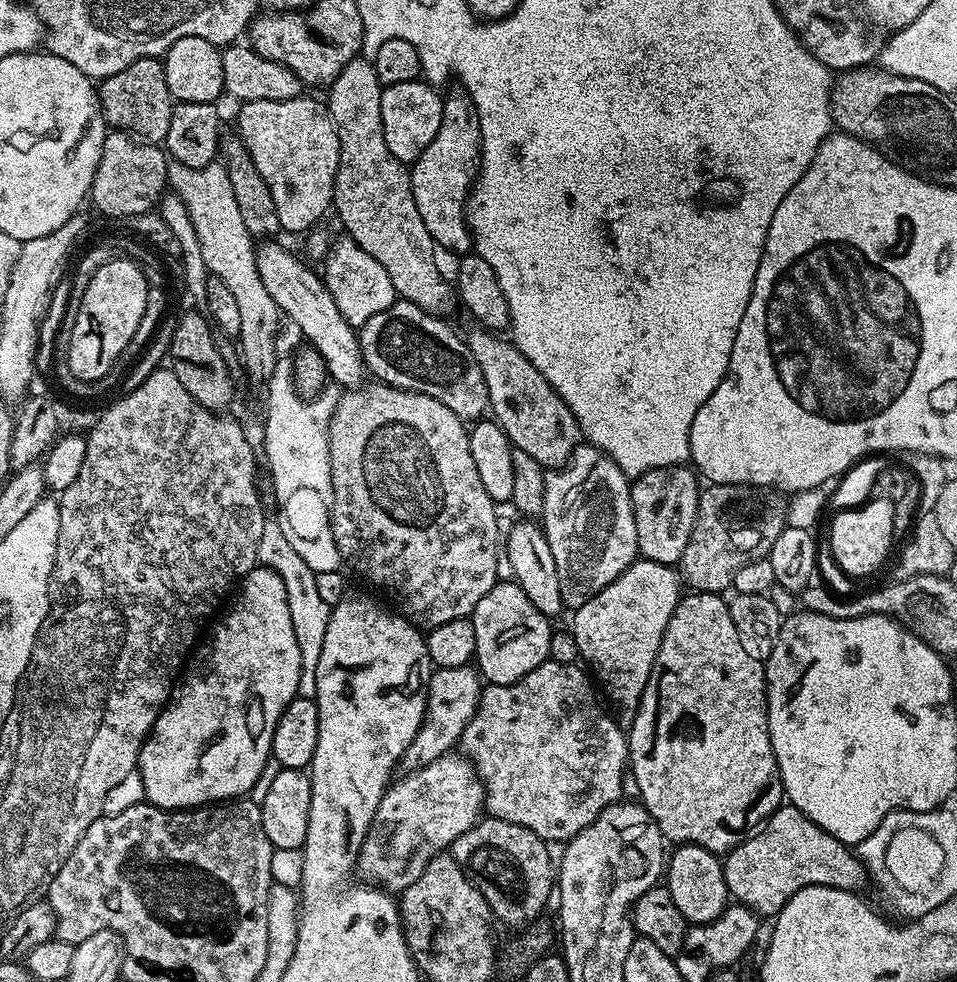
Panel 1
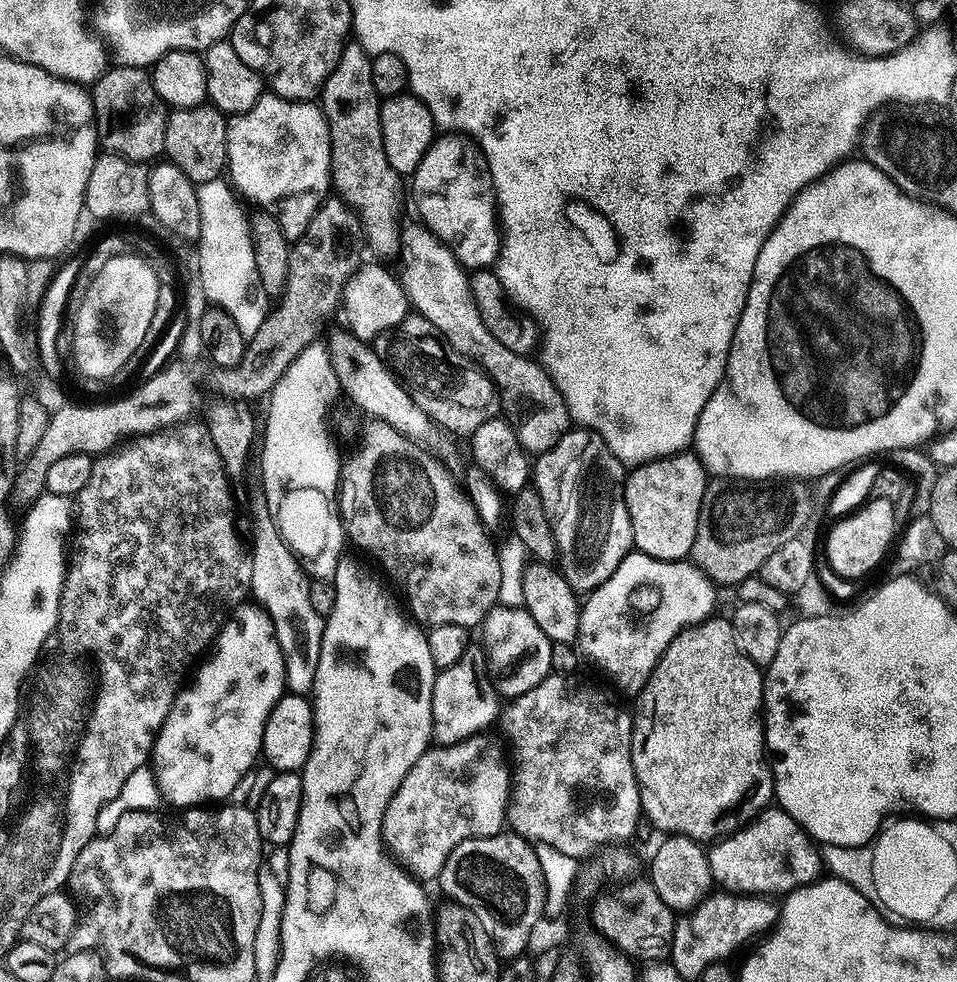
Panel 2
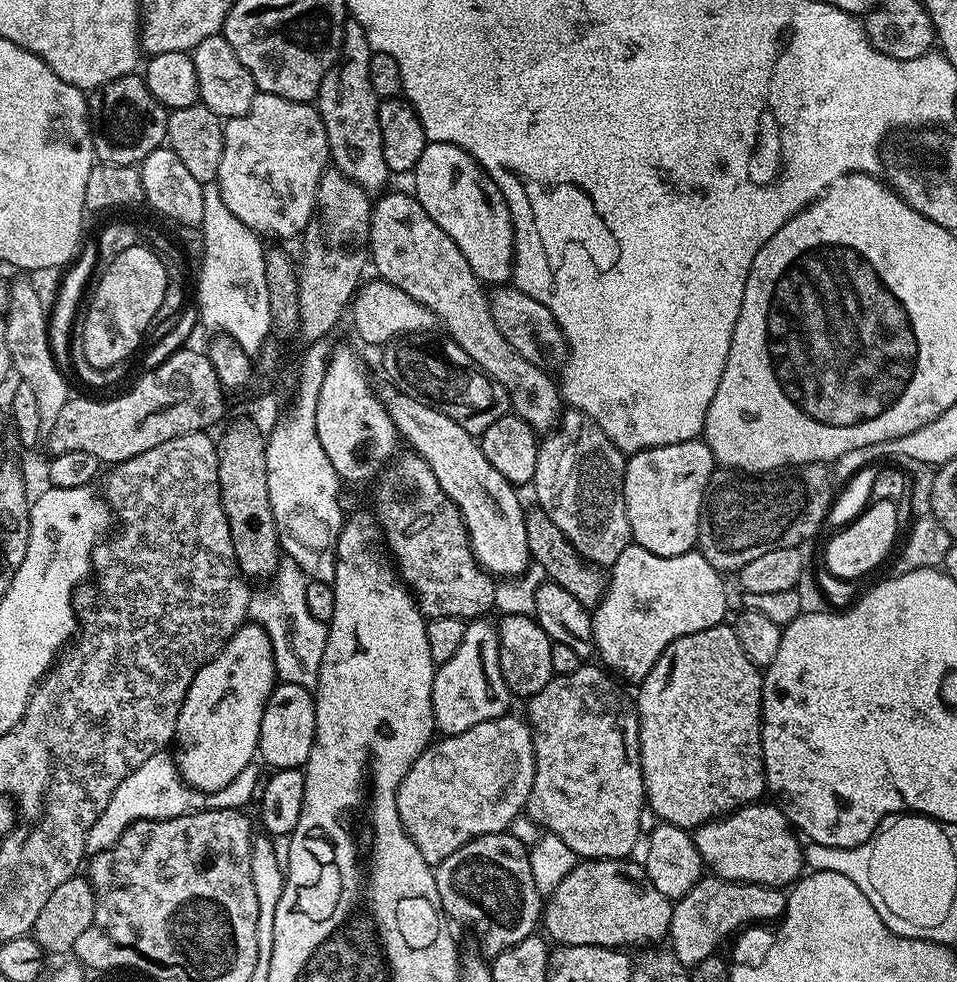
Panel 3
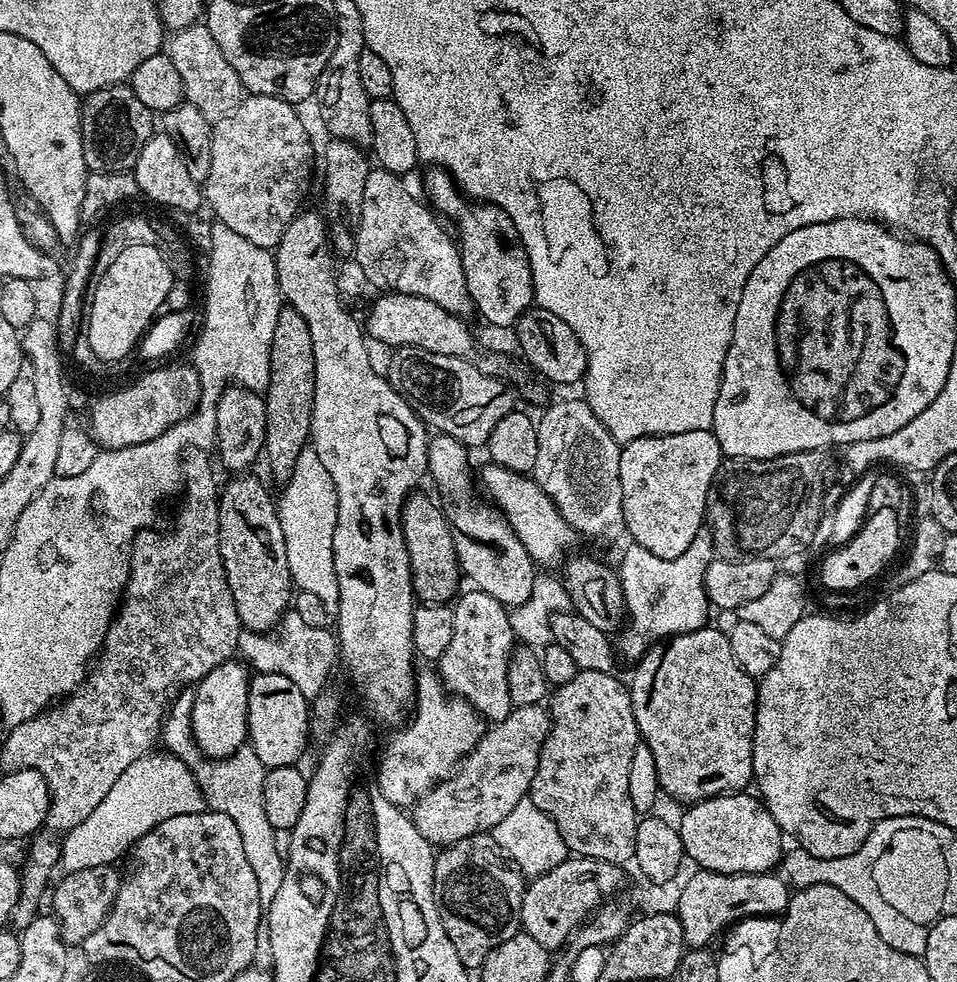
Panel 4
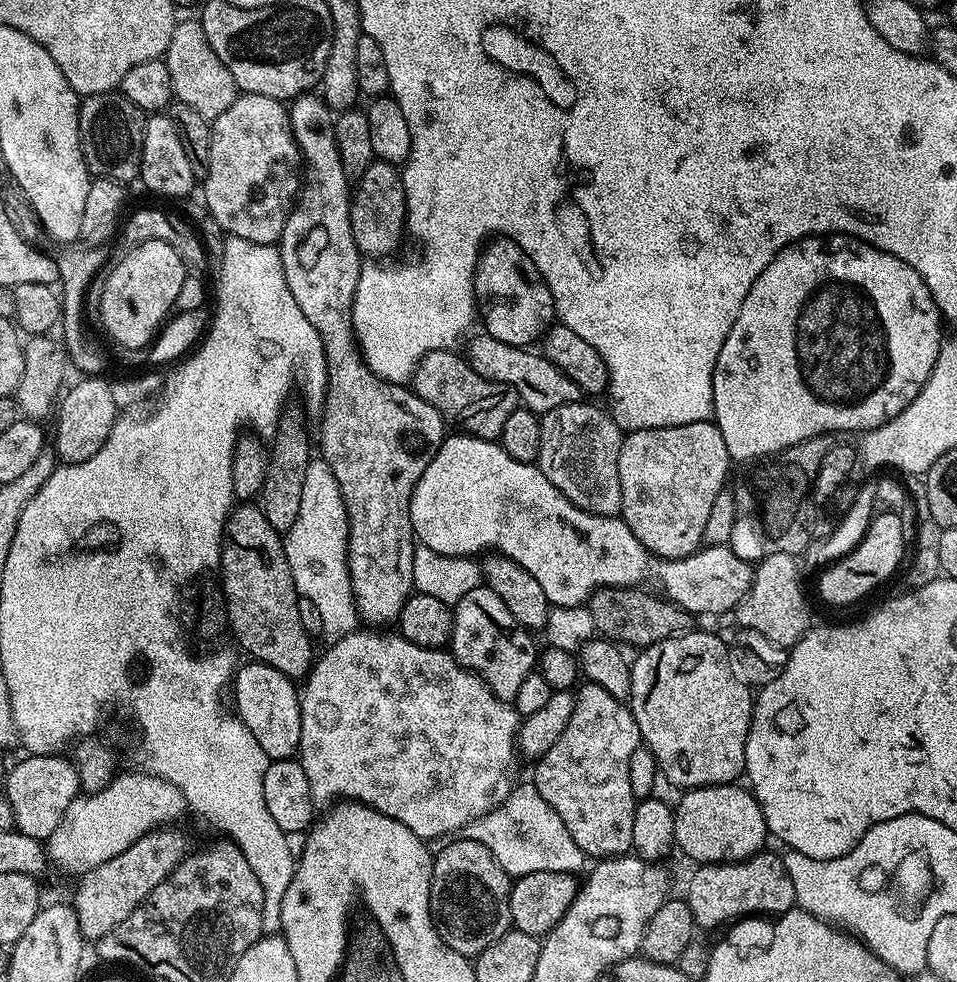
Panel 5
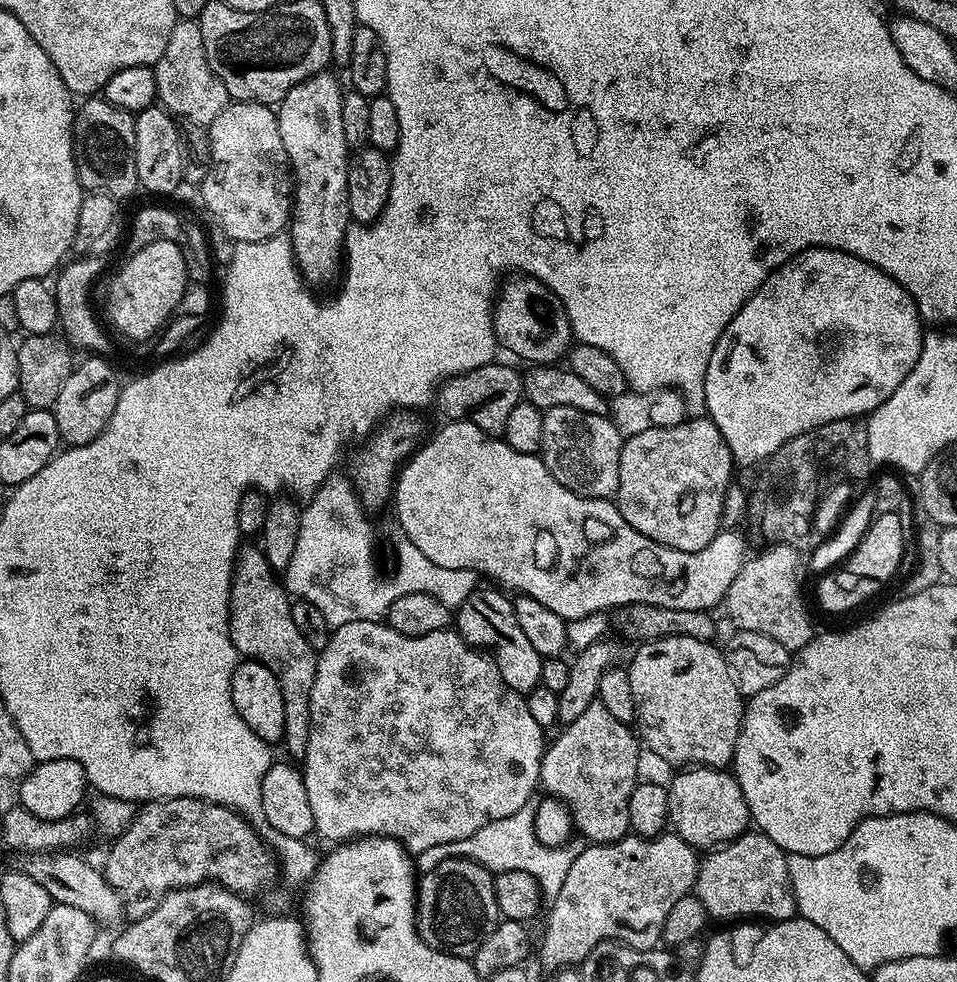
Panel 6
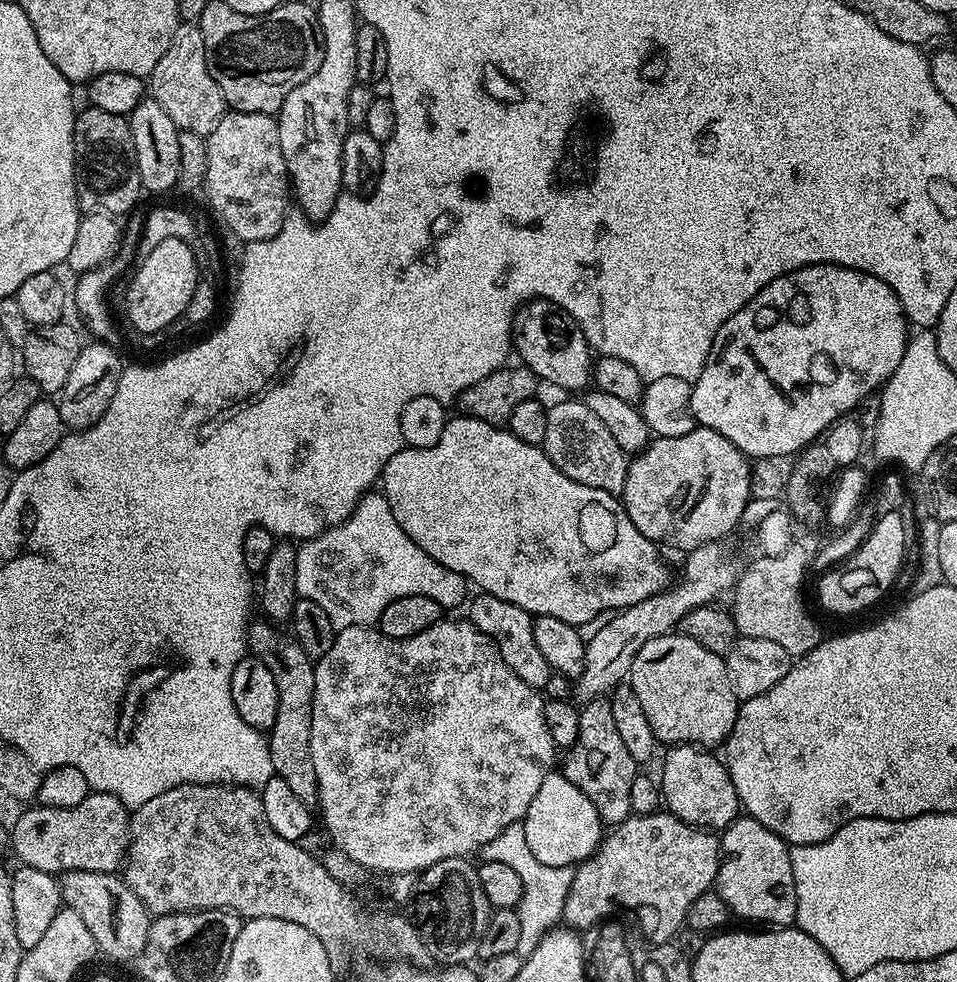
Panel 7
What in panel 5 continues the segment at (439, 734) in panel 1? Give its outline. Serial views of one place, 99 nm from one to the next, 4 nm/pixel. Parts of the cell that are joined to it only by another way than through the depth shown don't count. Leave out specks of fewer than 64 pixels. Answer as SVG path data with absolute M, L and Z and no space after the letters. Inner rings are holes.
M487 586L470 590L470 594L466 594L466 598L462 598L454 606L450 651L463 668L470 668L480 675L499 700L515 701L522 682L533 675L538 664L538 644L532 641L532 636L533 633L522 627L518 618L510 614L510 610L506 610L506 602L502 602L502 598L498 598L498 594L494 594L494 590Z

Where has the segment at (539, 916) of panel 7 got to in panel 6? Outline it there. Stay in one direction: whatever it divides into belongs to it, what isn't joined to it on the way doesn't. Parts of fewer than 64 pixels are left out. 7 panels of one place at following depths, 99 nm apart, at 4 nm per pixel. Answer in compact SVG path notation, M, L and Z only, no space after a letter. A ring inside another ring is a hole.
M529 802L506 818L492 820L466 839L430 846L429 849L418 852L414 858L414 866L421 875L424 875L446 860L462 857L475 861L493 874L506 870L524 870L538 882L541 895L551 900L558 896L558 891L562 890L563 881L577 857L579 847L572 842L559 848L546 847L537 836L535 818L536 807Z

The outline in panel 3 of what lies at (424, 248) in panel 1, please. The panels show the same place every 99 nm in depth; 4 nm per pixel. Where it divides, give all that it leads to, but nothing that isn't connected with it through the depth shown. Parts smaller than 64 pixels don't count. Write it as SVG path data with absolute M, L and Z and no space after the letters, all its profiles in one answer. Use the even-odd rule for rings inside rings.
M345 19L340 53L334 66L330 66L326 78L322 78L314 107L326 130L331 163L339 172L346 174L346 178L358 182L358 186L362 186L365 192L376 194L385 187L383 184L390 179L390 173L382 154L382 130L378 126L380 100L370 86L372 54L363 26L354 19Z

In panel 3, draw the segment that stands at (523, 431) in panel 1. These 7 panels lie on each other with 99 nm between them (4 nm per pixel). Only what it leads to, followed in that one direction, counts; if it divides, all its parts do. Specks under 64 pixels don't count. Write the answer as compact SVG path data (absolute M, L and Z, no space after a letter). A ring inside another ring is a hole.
M387 192L379 197L380 201L377 199L373 203L372 225L368 230L368 254L371 267L376 267L375 275L385 280L387 284L398 286L398 290L410 294L414 302L426 306L426 310L436 315L439 327L441 329L444 327L448 331L445 332L447 339L454 341L462 350L466 350L466 354L470 354L472 361L494 383L504 387L511 411L515 415L521 416L538 434L553 431L559 425L562 415L562 397L557 381L553 377L551 380L548 377L551 375L545 369L534 366L534 362L526 362L526 358L522 358L522 354L518 354L518 350L514 350L514 346L510 346L510 342L506 342L506 338L498 334L498 326L494 326L494 318L490 314L489 293L485 285L481 284L480 279L474 274L470 262L462 258L462 250L454 246L450 234L446 234L446 230L442 230L442 226L438 226L438 222L434 222L434 218L426 214L426 210L422 210L415 195Z

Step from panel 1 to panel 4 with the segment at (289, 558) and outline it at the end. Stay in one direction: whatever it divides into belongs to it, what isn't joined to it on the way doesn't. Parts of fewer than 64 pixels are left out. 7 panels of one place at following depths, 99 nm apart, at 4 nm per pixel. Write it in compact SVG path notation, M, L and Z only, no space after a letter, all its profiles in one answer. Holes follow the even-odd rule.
M289 610L271 634L241 635L238 652L256 672L283 674L290 678L290 682L294 682L294 686L298 686L298 690L302 690L304 697L311 702L325 691L328 675L335 664L337 667L338 636L331 627L306 626L296 611Z

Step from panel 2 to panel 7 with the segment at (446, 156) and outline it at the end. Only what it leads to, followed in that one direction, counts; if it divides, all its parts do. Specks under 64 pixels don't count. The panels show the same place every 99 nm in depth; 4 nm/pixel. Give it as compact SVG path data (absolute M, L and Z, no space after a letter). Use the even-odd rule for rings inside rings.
M529 300L523 308L516 311L514 319L510 324L510 344L521 356L523 363L541 381L553 384L556 388L565 388L565 393L576 394L589 387L594 376L594 352L588 347L588 339L580 328L579 322L566 310L562 310L557 304L551 304L548 300Z

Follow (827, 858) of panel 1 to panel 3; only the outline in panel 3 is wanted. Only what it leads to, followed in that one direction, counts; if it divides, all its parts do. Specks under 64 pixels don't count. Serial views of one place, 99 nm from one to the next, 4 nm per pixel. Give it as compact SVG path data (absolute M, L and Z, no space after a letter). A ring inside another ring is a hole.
M775 803L745 804L737 812L701 824L695 829L694 839L700 858L722 880L737 880L739 884L765 884L783 889L800 879L805 871L804 848L799 844L784 811Z

